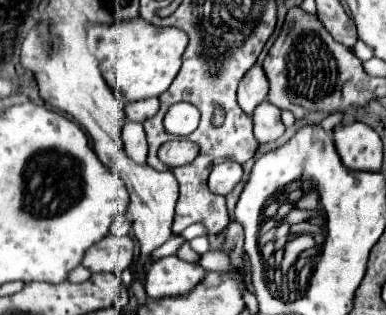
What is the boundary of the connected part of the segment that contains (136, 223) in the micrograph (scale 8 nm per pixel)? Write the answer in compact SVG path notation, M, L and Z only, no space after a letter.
M53 24L51 32L55 36L57 46L51 54L45 54L39 48L39 36L33 30L29 32L19 54L20 65L35 72L39 96L49 106L69 114L81 128L87 130L93 140L93 150L97 158L127 186L131 196L127 206L127 220L131 222L131 230L141 244L141 264L147 264L151 262L151 250L171 238L171 224L175 214L175 202L179 198L179 186L171 172L157 172L147 164L135 164L131 158L127 158L121 140L121 130L125 122L125 102L115 94L115 90L111 90L111 86L107 86L105 78L99 74L97 60L87 54L85 46L81 54L81 38L75 32L71 32L63 24Z

